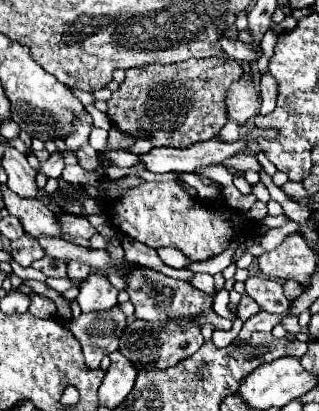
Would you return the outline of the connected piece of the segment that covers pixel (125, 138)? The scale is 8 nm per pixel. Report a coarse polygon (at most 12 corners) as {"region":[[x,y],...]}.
{"region":[[109,129],[107,151],[127,151],[139,137]]}

